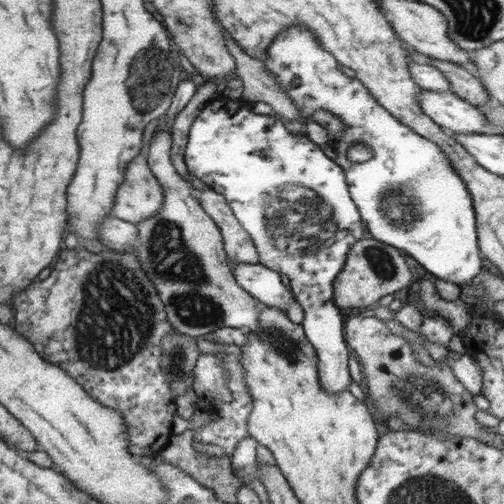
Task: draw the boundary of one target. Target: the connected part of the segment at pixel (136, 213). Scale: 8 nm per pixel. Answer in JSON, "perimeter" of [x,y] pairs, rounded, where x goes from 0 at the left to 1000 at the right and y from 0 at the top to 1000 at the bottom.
{"perimeter":[[[274,306],[250,331],[218,429],[272,444],[313,423],[323,397],[317,363],[302,345],[292,317]]]}

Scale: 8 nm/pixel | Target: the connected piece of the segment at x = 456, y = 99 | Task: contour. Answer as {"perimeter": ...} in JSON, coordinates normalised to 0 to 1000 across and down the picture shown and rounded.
{"perimeter":[[[837,177],[831,208],[865,246],[901,264],[956,264],[952,256],[966,248],[954,218],[893,181]]]}

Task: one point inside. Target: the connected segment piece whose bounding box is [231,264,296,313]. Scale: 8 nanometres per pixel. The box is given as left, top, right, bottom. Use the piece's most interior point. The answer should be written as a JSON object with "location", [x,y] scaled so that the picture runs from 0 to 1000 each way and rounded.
{"location":[526,565]}

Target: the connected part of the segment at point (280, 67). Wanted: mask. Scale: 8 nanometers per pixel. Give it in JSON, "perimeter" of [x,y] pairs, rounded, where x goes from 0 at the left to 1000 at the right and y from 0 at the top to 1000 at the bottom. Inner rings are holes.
{"perimeter":[[[575,52],[571,60],[560,60],[544,73],[530,109],[520,119],[526,137],[581,198],[599,230],[617,236],[617,230],[639,214],[665,226],[685,246],[681,268],[663,286],[665,319],[683,335],[694,389],[738,470],[813,504],[869,554],[913,569],[931,563],[958,532],[946,476],[946,433],[935,385],[901,337],[887,306],[863,282],[825,266],[812,250],[782,234],[750,206],[734,181],[706,159],[708,153],[696,155],[683,147],[663,111],[637,93],[633,79],[615,60],[599,52]],[[702,282],[728,286],[740,298],[738,313],[714,325],[694,321],[687,300]]]}

